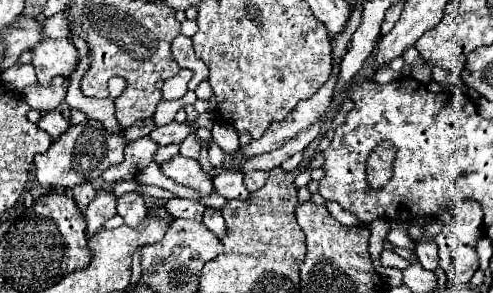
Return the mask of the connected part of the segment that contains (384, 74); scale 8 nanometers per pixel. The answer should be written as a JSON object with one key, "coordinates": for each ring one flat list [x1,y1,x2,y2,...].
{"coordinates":[[389,67,378,69,375,75,373,75,373,81,375,81,375,83,389,83,389,81,393,81,393,79,399,79,399,73,397,73,397,71,391,71]]}

